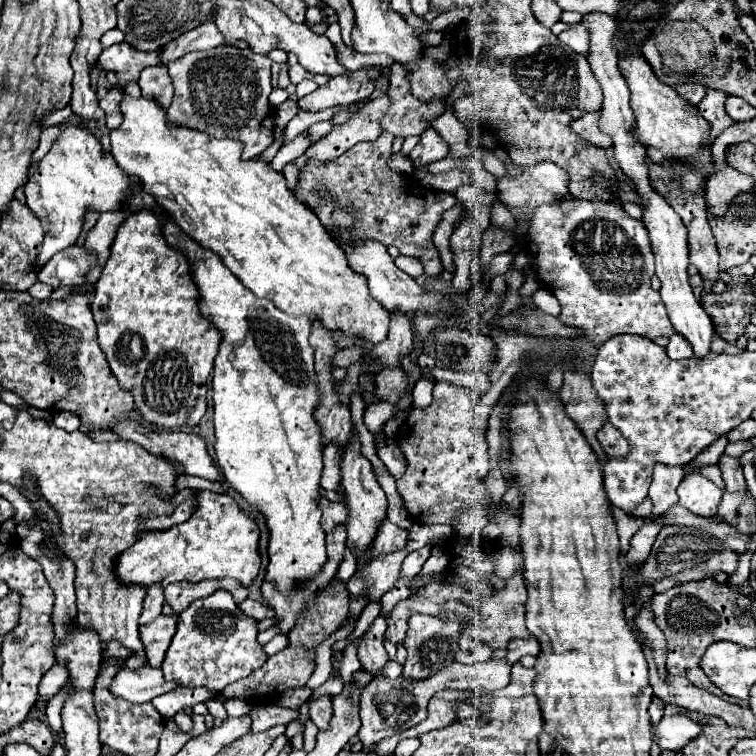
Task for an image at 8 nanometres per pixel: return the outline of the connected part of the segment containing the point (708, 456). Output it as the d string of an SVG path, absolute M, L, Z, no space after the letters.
M723 435L712 443L708 448L699 453L691 462L692 466L698 468L699 466L708 466L711 464L716 464L725 450L726 445L728 444L727 435Z

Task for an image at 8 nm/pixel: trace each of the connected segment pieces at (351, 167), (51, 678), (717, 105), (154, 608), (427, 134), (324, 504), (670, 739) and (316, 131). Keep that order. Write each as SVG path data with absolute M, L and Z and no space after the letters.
M383 132L381 138L377 138L375 142L359 142L353 148L349 148L343 156L339 156L337 160L329 160L329 162L307 160L307 164L299 172L299 182L293 190L293 196L301 204L311 208L311 212L317 214L323 228L333 236L333 240L337 244L345 244L351 240L361 240L361 242L377 240L383 246L399 248L399 252L405 256L419 258L423 262L425 274L437 276L443 270L443 266L437 256L437 248L433 244L433 232L435 232L435 226L439 224L443 212L455 204L455 194L421 186L417 178L405 176L401 172L393 172L387 166L387 160L393 154L393 150L391 150L393 140L395 140L393 134Z
M55 658L55 664L43 674L41 684L39 684L39 694L49 700L53 694L59 692L59 688L63 686L63 682L67 682L67 668L63 664L59 664L59 660Z
M707 90L707 96L701 100L701 104L697 106L699 114L709 122L709 136L707 136L707 146L713 144L717 140L717 136L727 130L733 120L727 116L723 104L725 104L725 94L717 92L717 90Z
M149 588L147 596L143 600L143 612L139 616L139 624L149 624L151 620L155 620L161 614L163 608L163 590L161 588Z
M433 126L427 128L419 138L421 138L419 144L409 154L415 168L421 168L421 166L425 166L429 162L435 162L435 160L441 160L441 158L447 156L449 146Z
M321 498L319 500L319 508L323 512L321 526L323 526L325 532L335 530L337 526L347 526L347 522L349 522L349 508L347 508L347 504L329 502L327 498Z
M681 714L663 716L657 724L657 742L661 750L681 750L689 740L699 736L699 724Z
M327 120L327 122L315 122L315 124L311 124L309 128L307 128L307 136L309 136L309 140L311 142L317 142L317 140L321 140L321 138L325 138L329 132L331 132L331 122Z

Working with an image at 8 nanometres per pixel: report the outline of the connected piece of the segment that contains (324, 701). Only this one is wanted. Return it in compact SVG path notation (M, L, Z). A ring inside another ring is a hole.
M323 696L323 698L311 702L309 718L311 718L311 722L313 722L319 730L327 730L327 728L329 728L331 714L333 714L333 708L331 708L331 696Z

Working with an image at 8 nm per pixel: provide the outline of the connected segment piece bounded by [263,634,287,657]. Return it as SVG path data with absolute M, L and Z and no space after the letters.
M275 636L275 638L271 639L269 644L265 644L263 646L263 650L265 654L269 657L277 652L283 650L287 646L287 640L285 640L285 636Z

